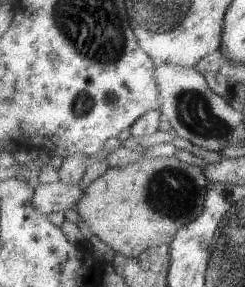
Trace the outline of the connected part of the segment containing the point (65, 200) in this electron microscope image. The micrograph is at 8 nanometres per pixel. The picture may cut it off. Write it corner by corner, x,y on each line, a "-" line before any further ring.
63,180
50,184
39,183
35,188
34,206
49,215
76,207
81,199
81,185
71,185

